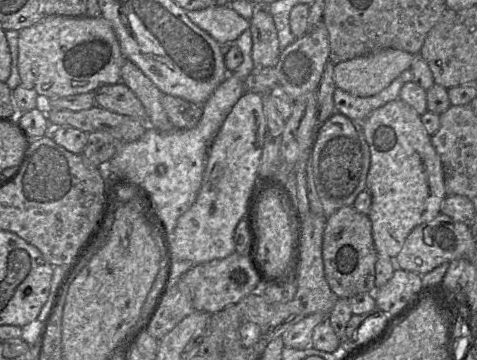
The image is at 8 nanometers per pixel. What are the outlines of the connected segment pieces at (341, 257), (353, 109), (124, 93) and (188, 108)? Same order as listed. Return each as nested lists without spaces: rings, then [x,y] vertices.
[[[346,206],[326,218],[322,240],[324,275],[330,289],[338,298],[351,298],[360,293],[375,291],[377,257],[367,214]]]
[[[398,77],[377,95],[366,98],[353,96],[340,88],[336,88],[333,94],[336,112],[352,121],[363,121],[374,110],[399,98],[403,84],[403,81]]]
[[[123,83],[102,85],[94,91],[95,106],[134,117],[148,126],[148,116],[137,96]]]
[[[169,94],[162,96],[162,106],[176,129],[194,128],[202,117],[202,105]]]

